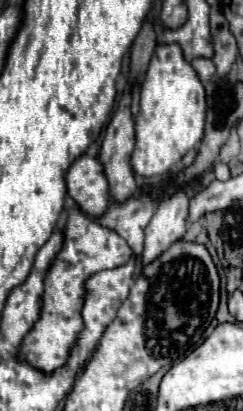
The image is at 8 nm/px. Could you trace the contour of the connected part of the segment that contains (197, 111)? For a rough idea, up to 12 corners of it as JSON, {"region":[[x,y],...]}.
{"region":[[178,45],[142,81],[132,171],[156,179],[200,143],[206,97]]}

